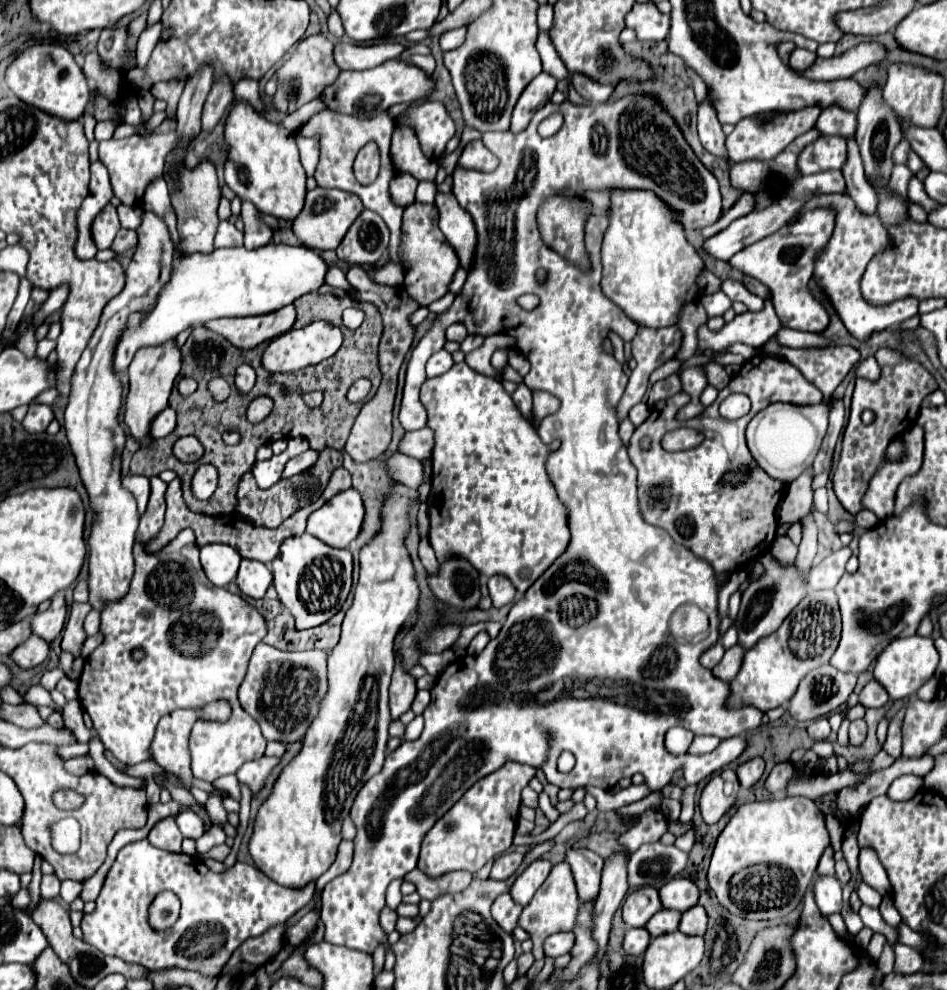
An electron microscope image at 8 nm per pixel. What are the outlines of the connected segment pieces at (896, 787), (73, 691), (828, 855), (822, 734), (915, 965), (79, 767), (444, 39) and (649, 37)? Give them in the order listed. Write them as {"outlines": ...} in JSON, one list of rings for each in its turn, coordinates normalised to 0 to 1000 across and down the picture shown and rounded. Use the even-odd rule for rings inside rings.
{"outlines":[[[[956,782],[945,786],[937,798],[937,804],[941,808],[960,808],[975,796],[973,785],[964,782]]],[[[62,687],[60,697],[64,697],[71,707],[81,705],[81,689],[77,689],[77,687]]],[[[875,853],[875,857],[869,861],[865,875],[863,875],[863,885],[882,885],[882,869],[880,869],[880,857]]],[[[869,723],[869,725],[865,725],[865,729],[852,733],[852,739],[854,739],[854,743],[856,743],[861,749],[865,749],[865,747],[873,747],[875,741],[878,741],[878,735],[875,735],[873,725]]],[[[944,954],[945,972],[944,981],[951,984],[966,984],[975,978],[975,966],[966,958],[954,954]]],[[[79,766],[71,768],[71,778],[77,780],[77,782],[90,782],[94,778],[98,778],[98,770],[79,770]]],[[[487,26],[483,30],[474,30],[466,36],[466,48],[468,51],[480,51],[491,42],[491,36],[493,36],[493,26]]],[[[671,4],[662,18],[662,28],[673,32],[675,40],[692,42],[700,40],[706,34],[706,14],[698,14],[692,4]]]]}

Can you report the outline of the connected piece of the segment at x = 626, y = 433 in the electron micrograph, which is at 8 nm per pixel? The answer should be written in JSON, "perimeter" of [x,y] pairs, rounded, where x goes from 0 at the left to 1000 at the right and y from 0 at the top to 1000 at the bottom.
{"perimeter":[[[661,421],[654,429],[654,440],[658,446],[658,448],[662,452],[664,449],[665,442],[671,435],[671,430]]]}

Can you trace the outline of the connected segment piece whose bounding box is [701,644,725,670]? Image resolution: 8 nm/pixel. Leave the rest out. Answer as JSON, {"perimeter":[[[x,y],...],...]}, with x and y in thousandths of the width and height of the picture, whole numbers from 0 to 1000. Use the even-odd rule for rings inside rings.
{"perimeter":[[[755,651],[753,655],[749,655],[749,657],[740,663],[740,673],[744,673],[744,675],[749,675],[749,677],[751,677],[751,675],[761,667],[763,659],[766,659],[766,657],[763,657],[763,653],[761,653],[761,651]]]}

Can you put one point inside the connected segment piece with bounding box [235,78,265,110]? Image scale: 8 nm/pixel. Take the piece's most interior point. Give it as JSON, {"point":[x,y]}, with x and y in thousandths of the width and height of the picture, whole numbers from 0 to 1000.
{"point":[261,89]}

